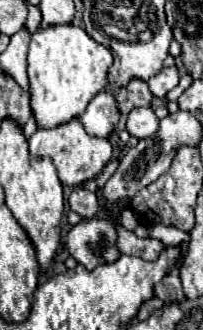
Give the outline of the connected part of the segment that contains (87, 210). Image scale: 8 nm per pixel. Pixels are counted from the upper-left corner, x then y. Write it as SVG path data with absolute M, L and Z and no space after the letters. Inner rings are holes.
M75 187L73 193L69 195L69 207L71 211L79 213L83 219L91 219L97 215L99 211L99 201L97 201L97 193L85 189L85 187Z

